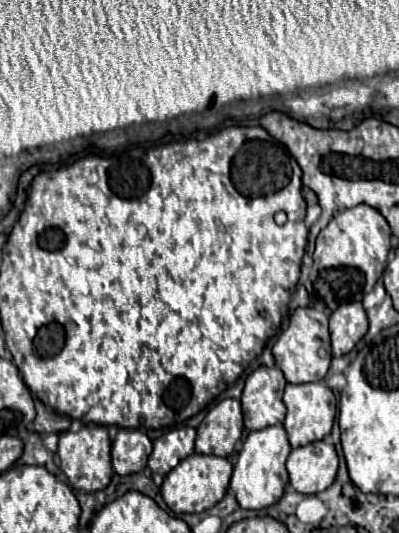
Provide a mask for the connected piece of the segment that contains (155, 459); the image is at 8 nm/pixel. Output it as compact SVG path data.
M185 425L185 427L171 429L153 441L153 451L149 455L147 467L153 473L165 476L187 455L193 453L193 447L195 447L195 429L193 427Z

